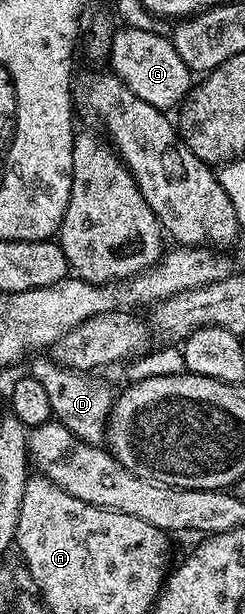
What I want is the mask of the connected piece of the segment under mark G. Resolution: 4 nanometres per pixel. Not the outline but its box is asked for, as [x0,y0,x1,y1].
[110,26,193,111]

